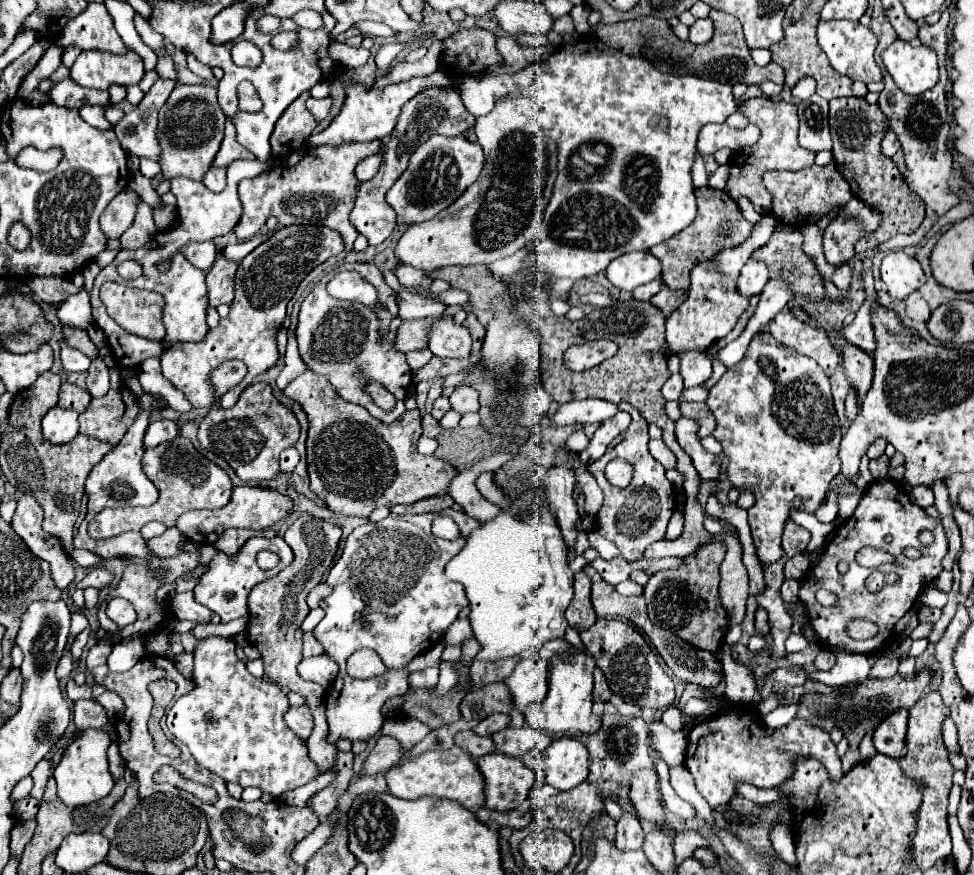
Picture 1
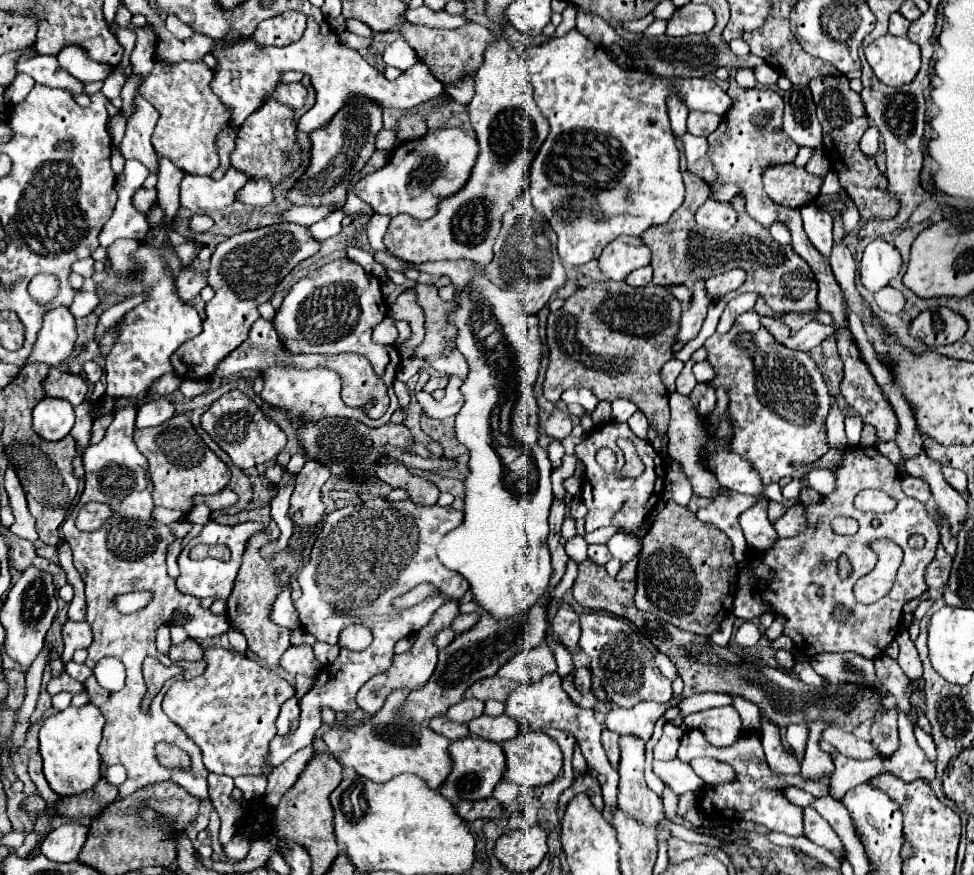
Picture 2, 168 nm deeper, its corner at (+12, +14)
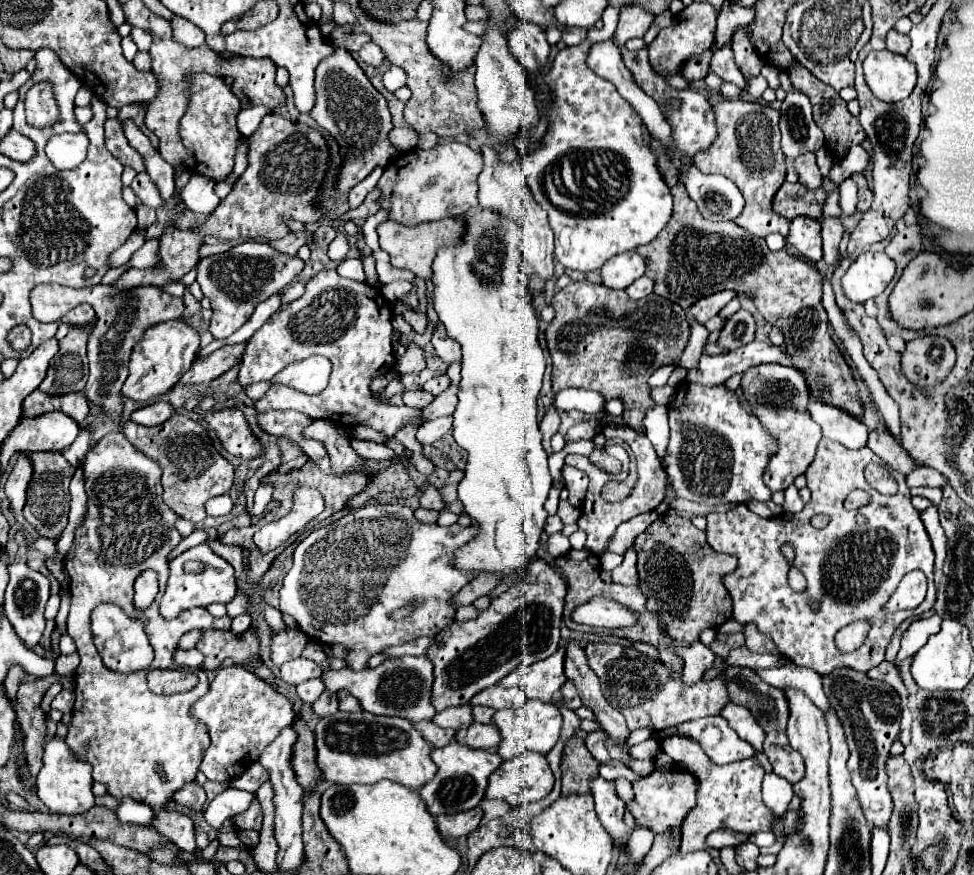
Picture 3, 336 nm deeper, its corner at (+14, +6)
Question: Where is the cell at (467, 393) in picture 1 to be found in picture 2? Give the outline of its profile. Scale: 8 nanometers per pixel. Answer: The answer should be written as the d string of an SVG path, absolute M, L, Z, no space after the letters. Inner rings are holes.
M448 349L446 353L442 353L442 357L432 361L432 367L446 375L458 375L462 379L468 373L468 363L464 361L464 355L458 353L458 349Z

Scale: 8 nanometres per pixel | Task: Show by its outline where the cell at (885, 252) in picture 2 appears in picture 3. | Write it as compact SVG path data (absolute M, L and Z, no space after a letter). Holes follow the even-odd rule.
M862 253L842 277L842 287L848 299L864 303L880 295L892 281L896 271L894 261L886 253Z

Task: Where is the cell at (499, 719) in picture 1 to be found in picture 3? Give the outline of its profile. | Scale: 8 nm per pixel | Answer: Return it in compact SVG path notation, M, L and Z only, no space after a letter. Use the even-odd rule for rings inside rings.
M460 705L460 707L450 707L442 713L436 713L434 719L438 725L442 727L452 727L452 729L462 729L462 727L470 727L470 723L474 723L472 717L472 707L470 705Z

